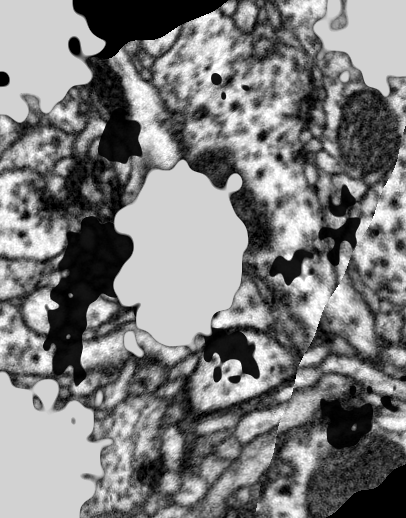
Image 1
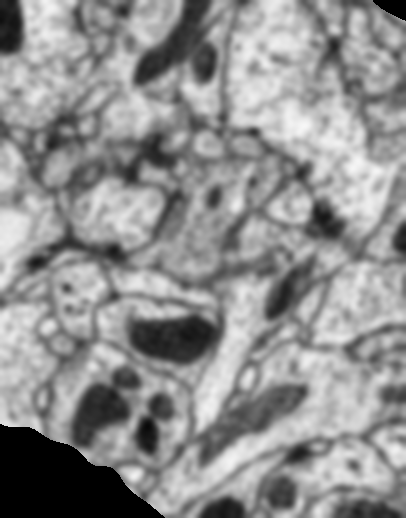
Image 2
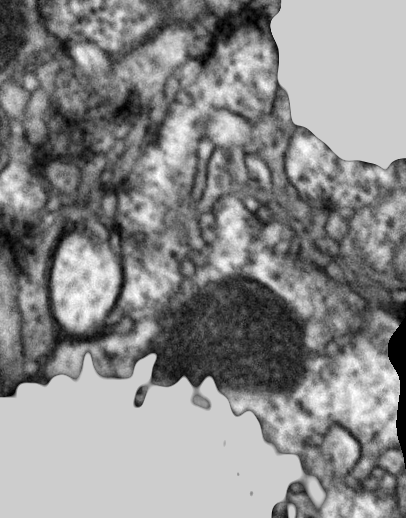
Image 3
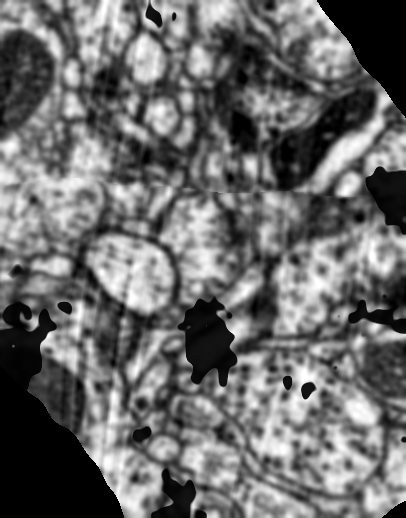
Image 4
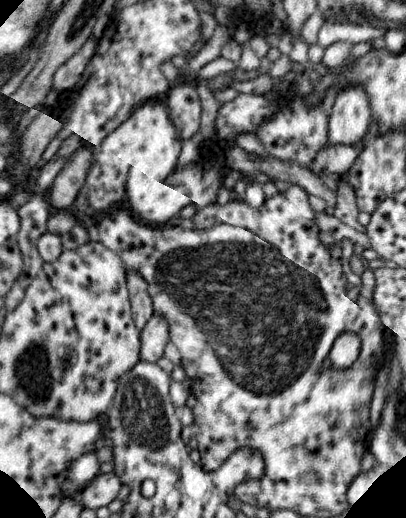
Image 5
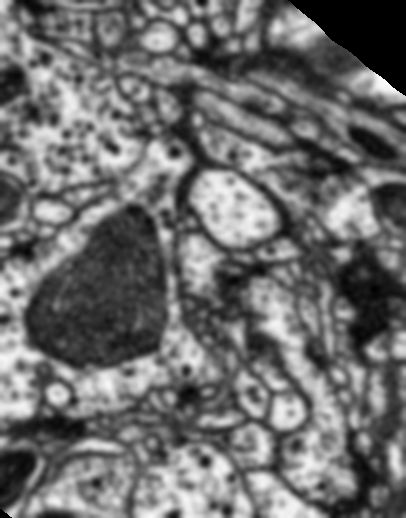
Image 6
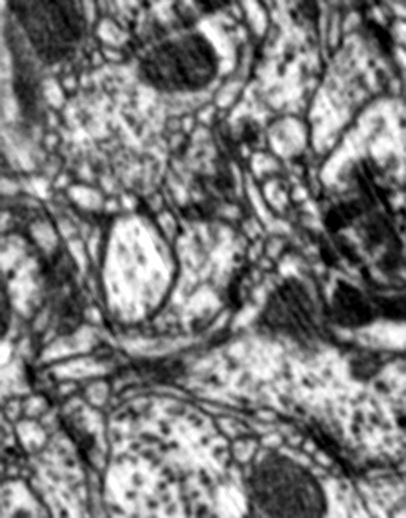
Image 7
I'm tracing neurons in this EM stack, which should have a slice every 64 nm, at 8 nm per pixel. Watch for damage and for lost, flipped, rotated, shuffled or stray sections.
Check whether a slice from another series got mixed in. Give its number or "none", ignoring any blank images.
2

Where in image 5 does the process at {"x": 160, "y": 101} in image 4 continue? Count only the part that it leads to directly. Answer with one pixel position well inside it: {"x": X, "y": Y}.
{"x": 232, "y": 296}

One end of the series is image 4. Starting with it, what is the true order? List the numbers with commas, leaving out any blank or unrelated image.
4, 7, 1, 3, 6, 5

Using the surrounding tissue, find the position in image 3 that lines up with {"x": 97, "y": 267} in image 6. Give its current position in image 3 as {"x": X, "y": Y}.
{"x": 208, "y": 365}

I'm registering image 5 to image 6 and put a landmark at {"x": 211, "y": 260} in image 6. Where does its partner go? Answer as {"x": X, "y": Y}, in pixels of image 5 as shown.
{"x": 189, "y": 178}

